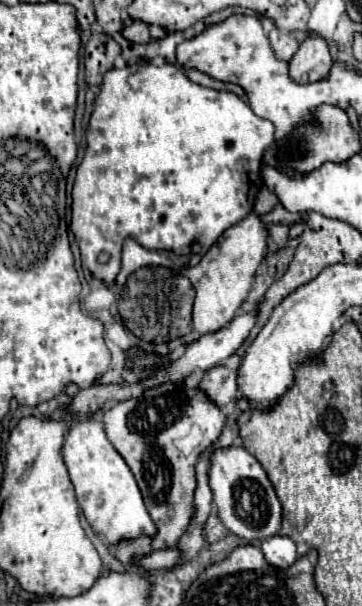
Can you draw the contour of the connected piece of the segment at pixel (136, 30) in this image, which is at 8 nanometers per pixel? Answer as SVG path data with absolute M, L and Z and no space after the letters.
M132 23L130 27L124 27L122 35L124 35L128 41L150 41L148 25L144 25L144 23Z

